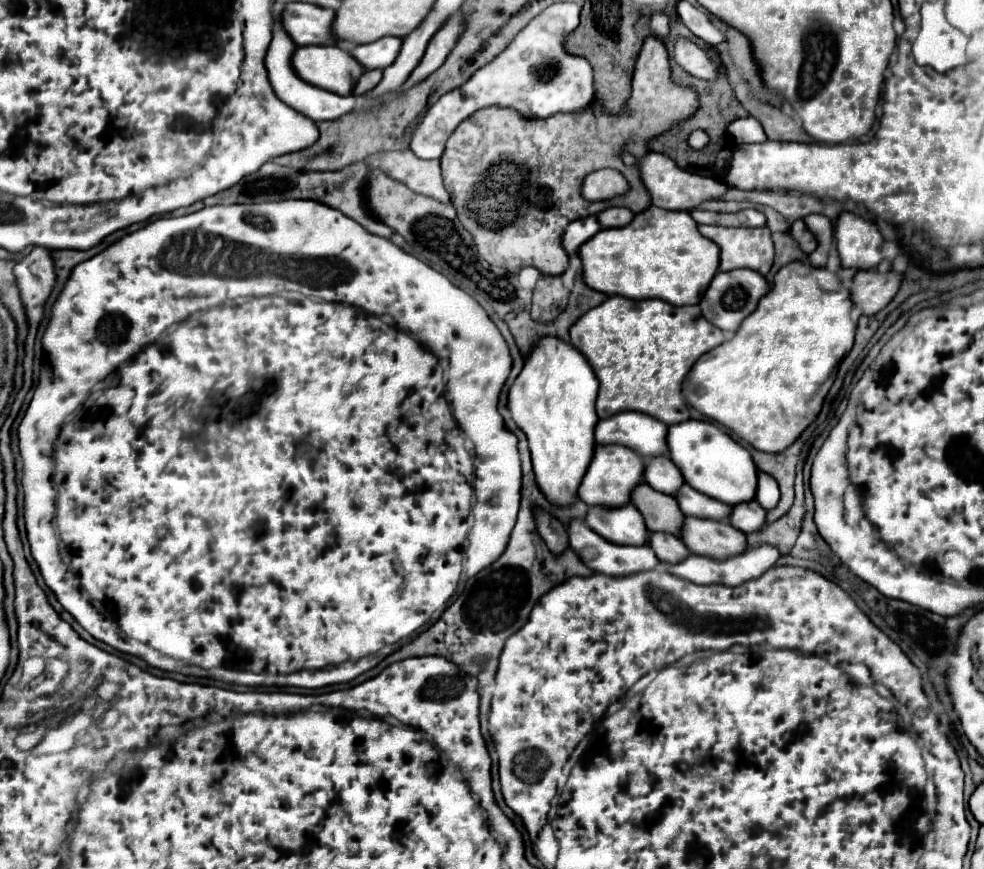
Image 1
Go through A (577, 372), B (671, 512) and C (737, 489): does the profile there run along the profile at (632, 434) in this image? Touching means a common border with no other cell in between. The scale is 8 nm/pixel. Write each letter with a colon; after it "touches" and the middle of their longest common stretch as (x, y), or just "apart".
A: touches (594, 433)
B: apart
C: touches (666, 441)

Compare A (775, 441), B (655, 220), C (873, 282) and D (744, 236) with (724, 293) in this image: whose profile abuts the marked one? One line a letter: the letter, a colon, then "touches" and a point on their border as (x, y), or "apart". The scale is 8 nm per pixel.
A: touches (752, 311)
B: touches (707, 287)
C: apart
D: touches (744, 267)

